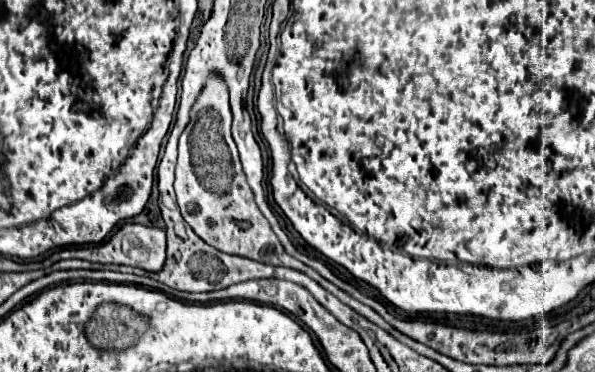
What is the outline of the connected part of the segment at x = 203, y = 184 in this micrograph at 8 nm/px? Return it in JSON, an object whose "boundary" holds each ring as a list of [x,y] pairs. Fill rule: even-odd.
{"boundary":[[[212,78],[206,82],[202,94],[198,96],[190,114],[190,124],[182,132],[180,146],[178,146],[180,154],[178,154],[174,188],[184,220],[206,244],[214,246],[216,250],[244,256],[244,258],[254,258],[256,262],[264,262],[272,266],[288,266],[294,270],[302,270],[304,274],[314,278],[322,288],[332,292],[338,300],[342,300],[344,304],[348,304],[350,308],[354,308],[358,314],[364,316],[366,304],[354,300],[350,294],[342,292],[332,282],[324,280],[316,270],[286,254],[278,236],[274,236],[268,220],[256,208],[252,188],[246,182],[236,144],[230,136],[230,124],[232,124],[232,112],[228,106],[228,90],[218,78]]]}

